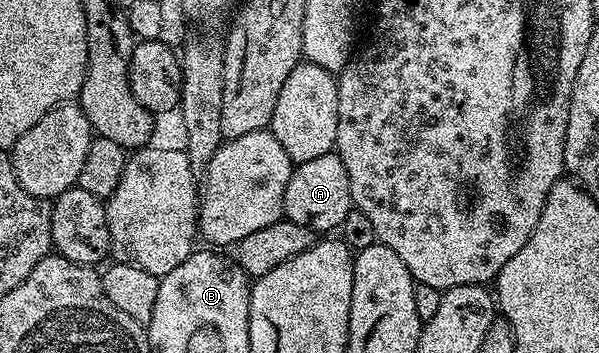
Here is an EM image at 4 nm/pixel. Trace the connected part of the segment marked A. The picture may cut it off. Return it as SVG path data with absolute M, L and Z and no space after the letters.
M336 152L319 155L319 159L302 161L294 168L287 183L287 191L283 195L283 207L284 216L295 223L303 223L303 227L311 227L318 231L340 230L343 219L347 219L349 210L354 208L354 203L351 199L347 167L343 167Z

